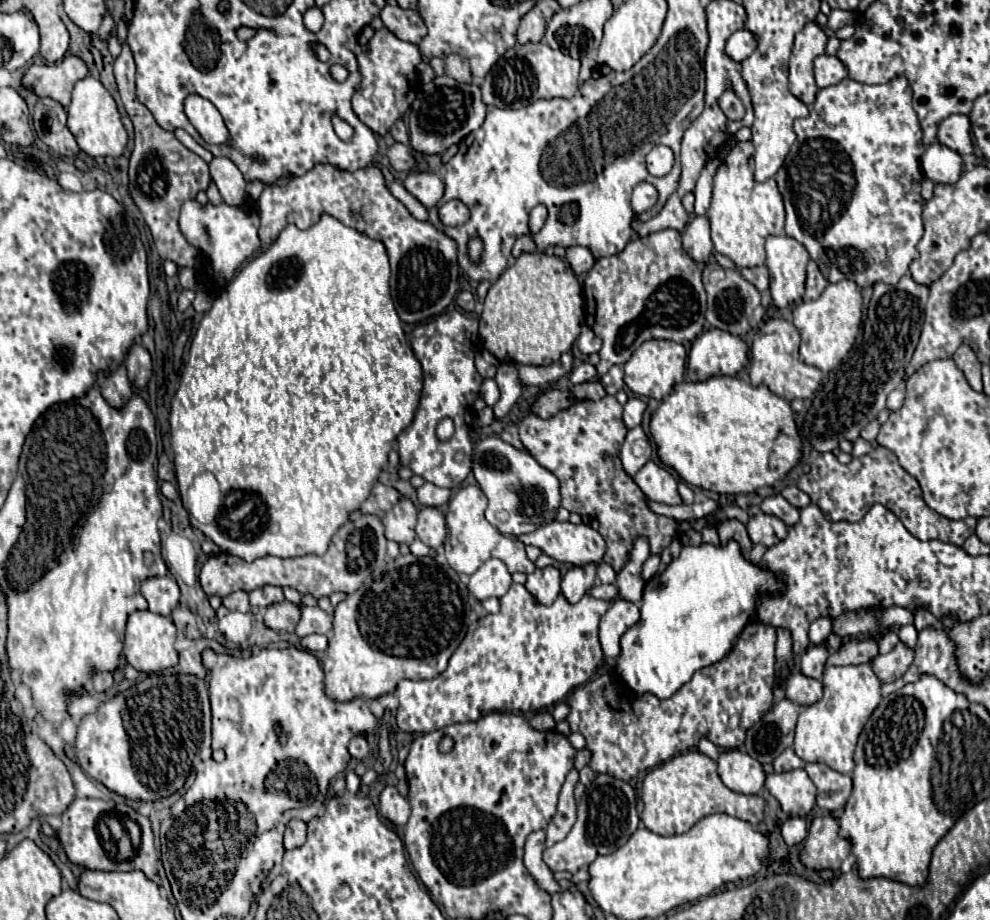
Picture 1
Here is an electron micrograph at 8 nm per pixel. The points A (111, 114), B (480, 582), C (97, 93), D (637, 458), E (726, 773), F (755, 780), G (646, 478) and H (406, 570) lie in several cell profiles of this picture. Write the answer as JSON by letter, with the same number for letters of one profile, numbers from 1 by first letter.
{"A":1,"B":2,"C":1,"D":3,"E":4,"F":4,"G":5,"H":6}

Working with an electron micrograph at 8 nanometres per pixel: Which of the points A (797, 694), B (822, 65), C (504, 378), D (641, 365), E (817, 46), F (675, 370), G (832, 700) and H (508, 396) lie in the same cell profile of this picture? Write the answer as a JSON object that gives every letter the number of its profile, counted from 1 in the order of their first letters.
{"A":1,"B":2,"C":3,"D":4,"E":5,"F":4,"G":6,"H":3}

